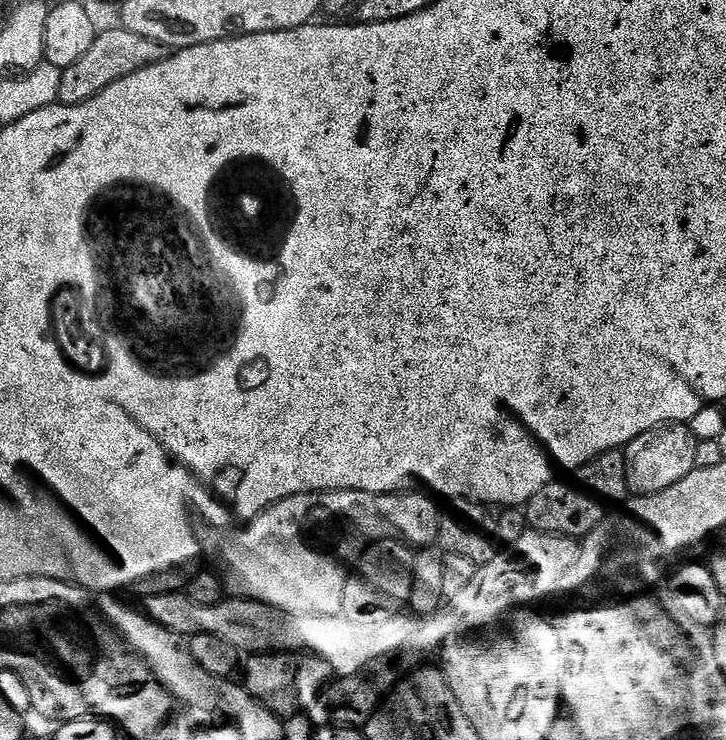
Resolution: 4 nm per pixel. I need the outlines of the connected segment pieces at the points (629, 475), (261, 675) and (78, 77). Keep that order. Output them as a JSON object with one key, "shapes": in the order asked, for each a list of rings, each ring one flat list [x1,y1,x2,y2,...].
{"shapes":[[[687,423,660,424,656,428,646,430,646,434,638,434,634,442,630,442,623,449,626,462,626,478,629,489,635,495,658,494,658,490,667,490,674,486,674,482,682,482,686,474,690,474,697,467,694,462,697,439,692,434]],[[256,654,243,669,243,683,255,700,260,700,271,712,281,718,289,718,296,711,306,710,319,698,321,692,332,683,331,659,311,654]],[[115,26,97,31,94,43,90,50,74,62,74,66,64,69,62,74,62,90,60,91,59,103,81,104,106,90,106,86,114,86,122,78,134,74,151,64,157,64,164,59,166,49,164,45,154,42,150,38,142,38,142,34,134,34,123,26]]]}

